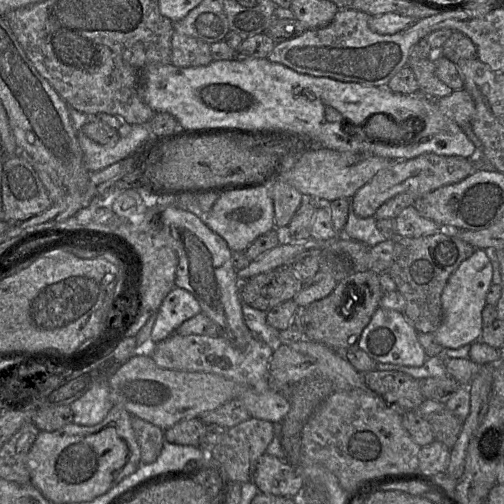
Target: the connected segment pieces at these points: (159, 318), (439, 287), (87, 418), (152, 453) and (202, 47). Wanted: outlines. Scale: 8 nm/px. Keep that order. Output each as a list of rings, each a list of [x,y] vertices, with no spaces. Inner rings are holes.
[[[174,287],[164,298],[157,313],[150,338],[141,345],[136,345],[135,355],[151,355],[155,345],[169,337],[186,320],[201,312],[196,298],[187,290]]]
[[[440,232],[417,238],[393,239],[394,258],[387,271],[396,283],[397,290],[406,300],[404,315],[417,332],[434,333],[442,323],[442,293],[459,265],[476,251],[472,245],[459,238]]]
[[[101,380],[69,406],[73,412],[73,423],[93,426],[107,416],[113,405],[108,380]]]
[[[136,416],[131,417],[131,424],[140,447],[140,463],[155,462],[165,440],[164,430]]]
[[[174,31],[171,42],[171,63],[177,67],[206,66],[212,61],[210,44]]]

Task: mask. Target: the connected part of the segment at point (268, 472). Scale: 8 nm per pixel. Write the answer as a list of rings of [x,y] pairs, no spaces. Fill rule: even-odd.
[[[265,452],[258,460],[254,483],[264,494],[294,498],[303,486],[303,478],[287,461]]]

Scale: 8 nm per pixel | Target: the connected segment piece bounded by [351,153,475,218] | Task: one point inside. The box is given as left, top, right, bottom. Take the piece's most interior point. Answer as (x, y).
(421, 175)

